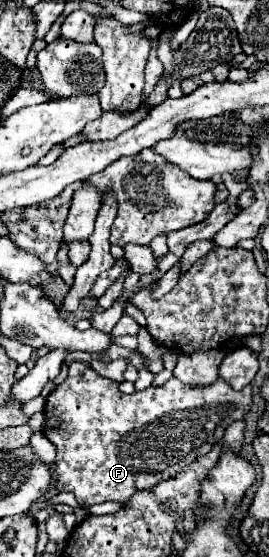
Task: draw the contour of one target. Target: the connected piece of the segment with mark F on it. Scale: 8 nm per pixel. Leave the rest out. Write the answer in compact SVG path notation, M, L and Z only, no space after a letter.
M72 362L68 378L56 386L56 390L46 398L46 422L44 434L56 444L56 488L72 492L76 500L90 508L92 504L116 500L128 504L136 490L152 488L160 480L172 478L186 464L194 462L198 456L208 454L212 446L224 436L226 428L242 420L252 404L252 386L244 390L234 390L230 384L216 380L210 386L186 386L176 378L170 378L160 388L146 388L134 394L118 392L118 384L110 378L98 376L88 364Z

